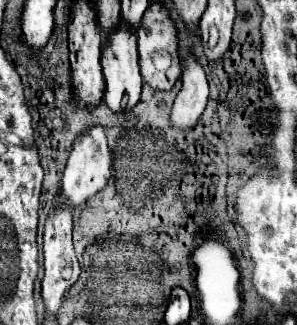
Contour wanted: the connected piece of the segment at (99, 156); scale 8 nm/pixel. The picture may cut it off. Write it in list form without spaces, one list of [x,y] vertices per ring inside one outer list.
[[[92,126],[84,132],[78,134],[78,138],[72,144],[70,156],[68,156],[68,164],[62,176],[62,194],[70,200],[72,206],[88,200],[90,196],[94,196],[98,190],[102,190],[106,186],[106,182],[112,176],[112,152],[106,144],[106,134],[102,126]]]

